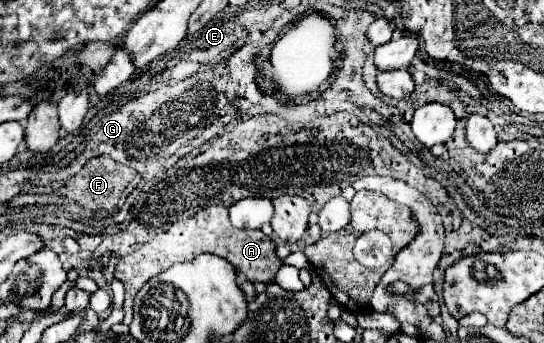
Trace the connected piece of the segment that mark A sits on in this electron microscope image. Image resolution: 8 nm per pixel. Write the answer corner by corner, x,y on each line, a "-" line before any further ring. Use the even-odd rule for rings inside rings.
221,205
201,209
193,217
173,223
169,231
157,233
153,237
153,241
143,245
139,251
119,259
119,263
115,267
115,277
125,285
125,303
123,303
125,319
123,319
123,323
125,325
131,323
131,319
133,319
133,297
147,279
163,273
165,269
169,269
175,263
193,261
195,255
201,255
201,253
213,253
213,255
227,259
251,283
271,283
275,279
277,269
283,265
281,259
277,259
277,255
275,255
273,241
261,229
255,229
255,231
235,229
229,221
227,209

